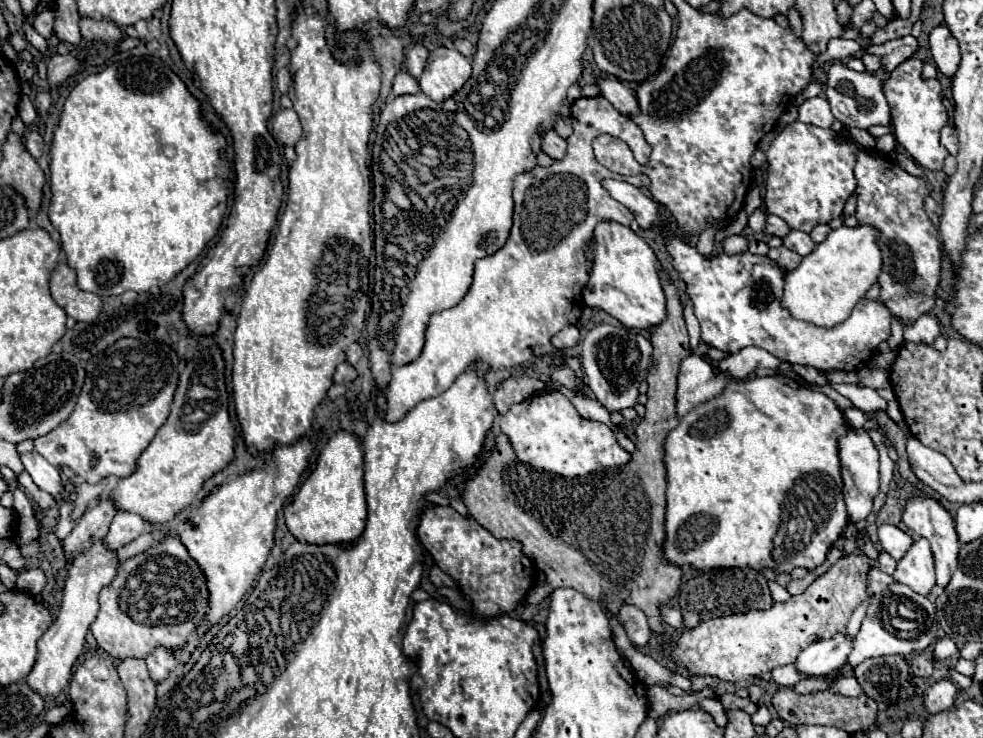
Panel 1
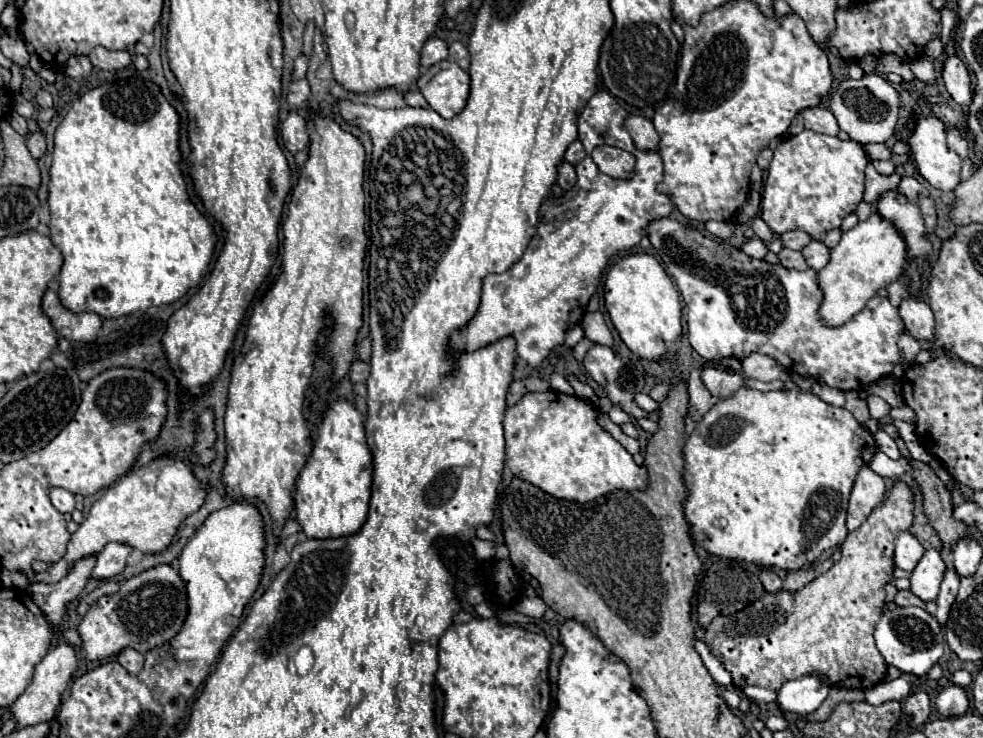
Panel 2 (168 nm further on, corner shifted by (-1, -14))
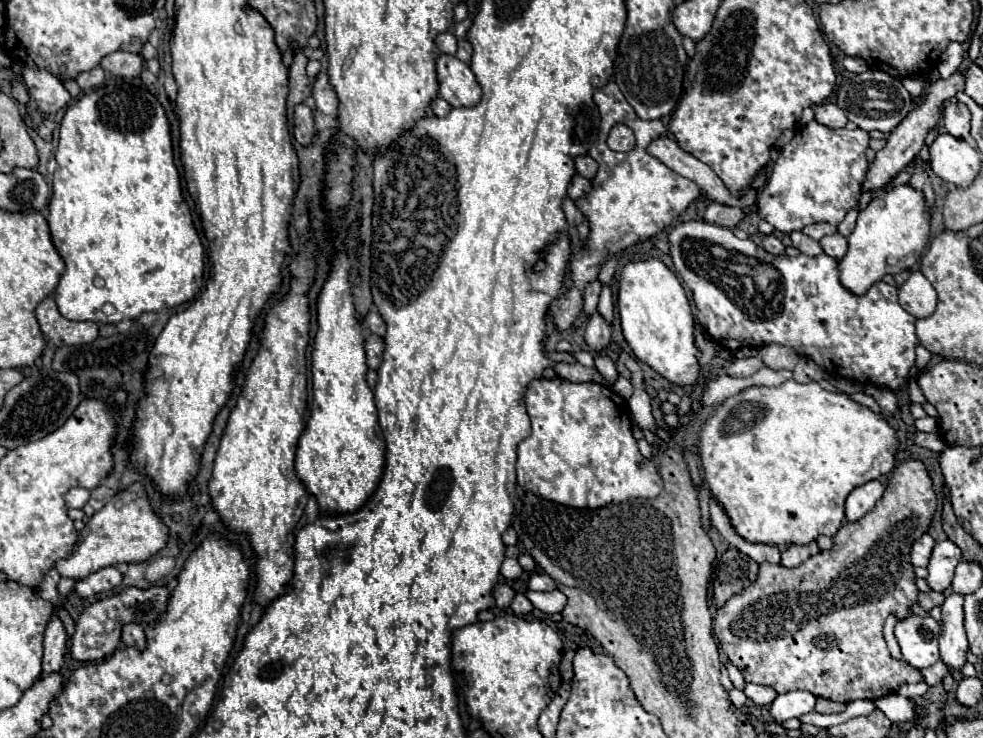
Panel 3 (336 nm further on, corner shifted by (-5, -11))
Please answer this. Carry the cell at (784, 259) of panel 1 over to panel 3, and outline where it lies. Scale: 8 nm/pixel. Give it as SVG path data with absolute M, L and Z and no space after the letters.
M794 231L794 233L790 235L790 239L792 239L792 247L796 247L800 253L804 253L804 255L808 255L808 257L816 257L816 255L822 253L818 241L806 237L806 235L800 233L800 231Z

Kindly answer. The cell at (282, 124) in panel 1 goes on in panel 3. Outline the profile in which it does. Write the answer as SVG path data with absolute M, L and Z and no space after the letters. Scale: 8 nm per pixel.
M298 105L294 109L294 139L308 147L314 137L314 111L306 105Z

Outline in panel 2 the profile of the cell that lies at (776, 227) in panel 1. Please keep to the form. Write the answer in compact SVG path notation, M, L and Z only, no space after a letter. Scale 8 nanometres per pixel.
M792 230L792 232L784 232L784 234L780 236L780 240L782 240L782 244L784 244L786 248L802 250L804 246L808 246L808 244L812 242L812 236L806 234L806 232L802 232L802 230Z

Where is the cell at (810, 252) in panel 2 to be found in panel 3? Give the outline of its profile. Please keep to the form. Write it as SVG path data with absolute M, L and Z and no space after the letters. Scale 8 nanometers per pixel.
M834 233L834 235L822 237L822 239L820 239L820 247L822 247L822 251L824 251L828 257L834 257L834 259L840 261L840 259L846 255L848 241L846 241L846 237L842 237L840 233Z

